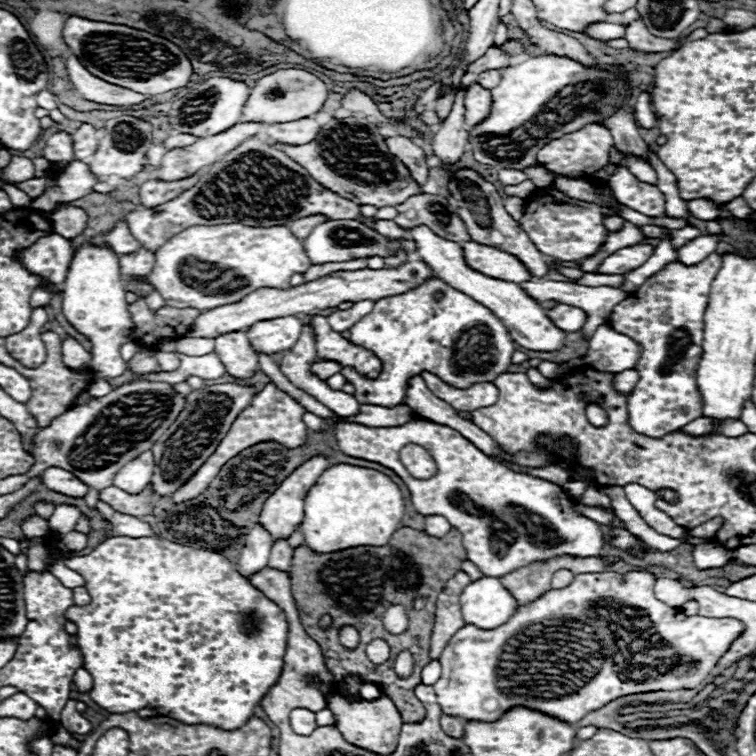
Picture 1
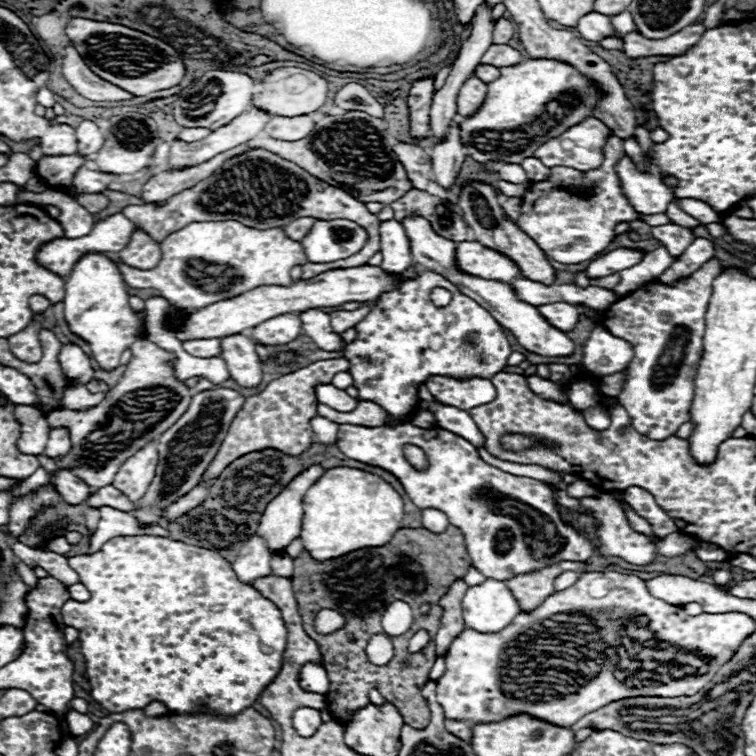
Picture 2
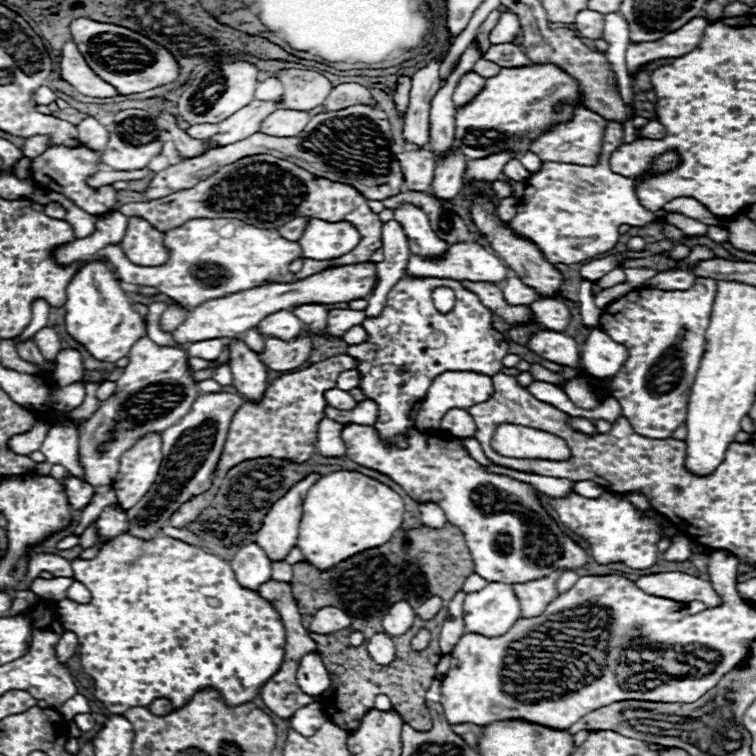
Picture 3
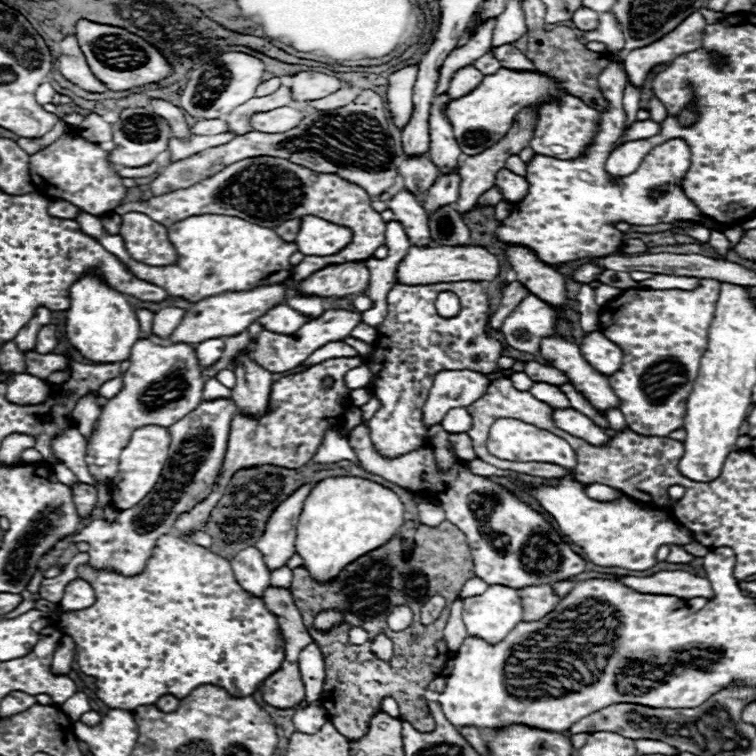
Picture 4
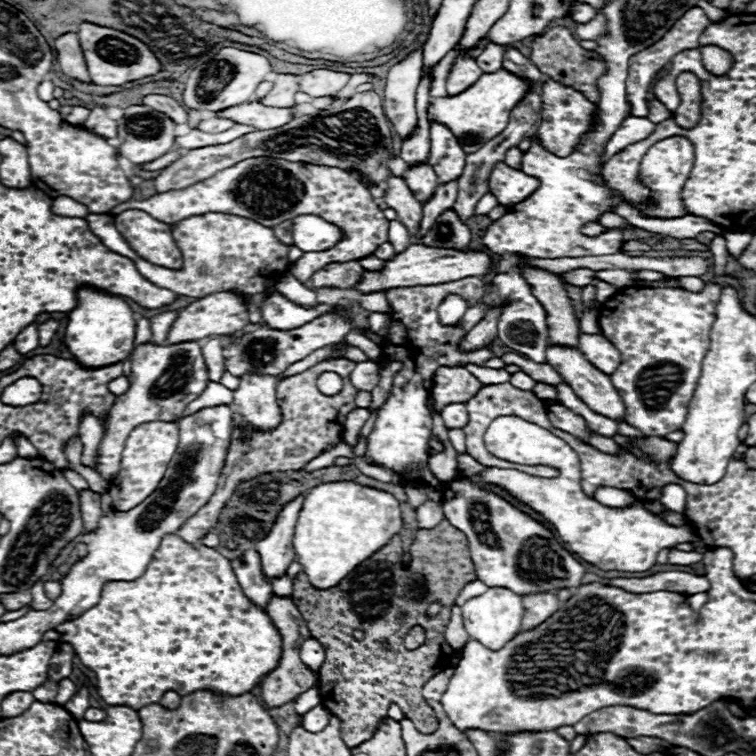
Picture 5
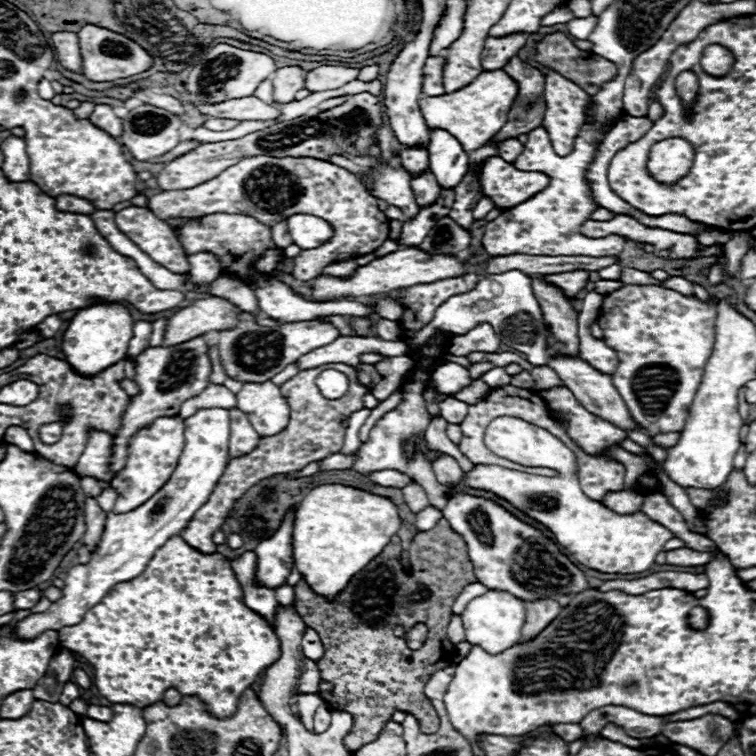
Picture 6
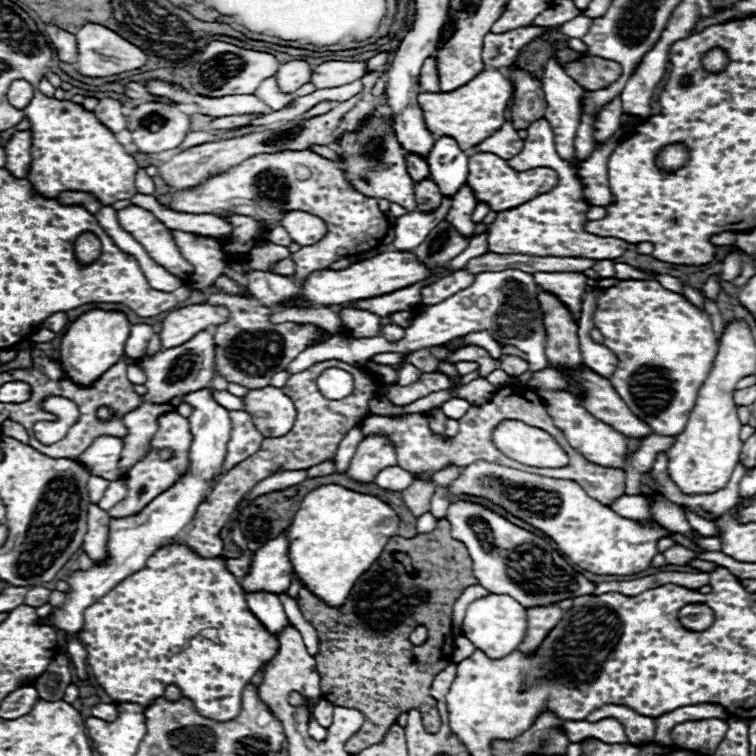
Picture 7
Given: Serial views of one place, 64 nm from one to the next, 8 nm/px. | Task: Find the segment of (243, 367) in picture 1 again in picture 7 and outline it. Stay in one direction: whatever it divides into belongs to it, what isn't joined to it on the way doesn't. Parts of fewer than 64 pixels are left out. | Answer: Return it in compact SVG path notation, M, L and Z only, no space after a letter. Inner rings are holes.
M250 388L248 394L242 396L242 400L244 410L252 416L256 430L264 438L284 436L296 420L296 408L280 388Z

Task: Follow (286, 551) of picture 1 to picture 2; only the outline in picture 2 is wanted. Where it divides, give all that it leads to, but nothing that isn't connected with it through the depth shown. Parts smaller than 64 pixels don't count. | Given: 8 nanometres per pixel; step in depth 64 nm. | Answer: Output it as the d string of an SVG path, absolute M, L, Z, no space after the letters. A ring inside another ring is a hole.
M286 550L272 554L272 574L284 578L292 576L292 558L286 554Z

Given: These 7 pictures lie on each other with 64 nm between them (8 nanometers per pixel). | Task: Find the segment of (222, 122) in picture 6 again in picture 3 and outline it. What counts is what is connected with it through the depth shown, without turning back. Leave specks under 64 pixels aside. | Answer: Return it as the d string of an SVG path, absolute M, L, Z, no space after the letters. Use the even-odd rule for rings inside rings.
M200 124L200 126L190 126L190 128L186 128L186 134L190 136L190 138L198 138L198 140L202 140L202 138L210 138L212 134L216 134L218 132L218 126L210 126L210 124Z

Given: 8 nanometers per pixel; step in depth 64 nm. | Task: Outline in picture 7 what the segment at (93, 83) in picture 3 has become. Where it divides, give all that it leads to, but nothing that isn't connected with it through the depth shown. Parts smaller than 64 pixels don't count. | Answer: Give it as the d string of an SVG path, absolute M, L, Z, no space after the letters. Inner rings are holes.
M46 26L46 34L54 46L54 52L56 56L62 60L62 62L68 62L68 64L74 64L76 62L76 56L78 56L78 46L76 46L76 36L66 32L66 30L60 30L56 26Z

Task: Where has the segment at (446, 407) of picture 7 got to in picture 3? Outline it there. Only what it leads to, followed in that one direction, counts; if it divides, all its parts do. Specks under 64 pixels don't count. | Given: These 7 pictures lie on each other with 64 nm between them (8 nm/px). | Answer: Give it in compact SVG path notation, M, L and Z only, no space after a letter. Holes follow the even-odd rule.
M450 408L442 416L440 428L458 438L474 438L474 434L476 434L476 424L474 424L472 416L468 414L468 410L462 410L462 408Z

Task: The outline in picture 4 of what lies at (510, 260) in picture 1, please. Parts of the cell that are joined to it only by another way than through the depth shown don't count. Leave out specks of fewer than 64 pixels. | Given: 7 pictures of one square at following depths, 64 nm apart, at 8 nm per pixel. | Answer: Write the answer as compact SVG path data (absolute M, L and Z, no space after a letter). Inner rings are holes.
M438 246L408 250L408 256L398 266L398 284L434 284L434 282L462 282L462 280L496 280L500 274L500 262L482 246Z

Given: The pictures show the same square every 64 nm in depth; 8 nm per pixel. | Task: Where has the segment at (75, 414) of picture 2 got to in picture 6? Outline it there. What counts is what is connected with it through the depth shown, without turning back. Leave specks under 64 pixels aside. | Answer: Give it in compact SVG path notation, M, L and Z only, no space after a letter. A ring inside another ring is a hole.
M202 336L192 338L184 344L166 346L166 348L164 346L158 346L158 348L148 346L132 362L134 362L134 370L136 370L134 382L138 384L140 392L132 396L128 408L122 414L120 430L116 434L112 434L112 444L114 444L112 458L110 458L110 470L112 472L120 472L124 468L128 440L140 428L150 426L160 416L176 416L180 412L182 402L198 396L210 384L208 380L210 380L212 366L210 366L210 358L208 358L208 344L204 342Z

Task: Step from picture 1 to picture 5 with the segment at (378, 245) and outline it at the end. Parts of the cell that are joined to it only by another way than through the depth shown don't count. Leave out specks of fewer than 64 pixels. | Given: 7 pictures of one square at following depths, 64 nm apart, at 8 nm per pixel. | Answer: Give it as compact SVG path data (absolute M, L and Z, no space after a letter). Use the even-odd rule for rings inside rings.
M312 214L296 216L292 222L294 246L298 246L302 252L322 252L334 248L344 236L344 232L338 226Z

